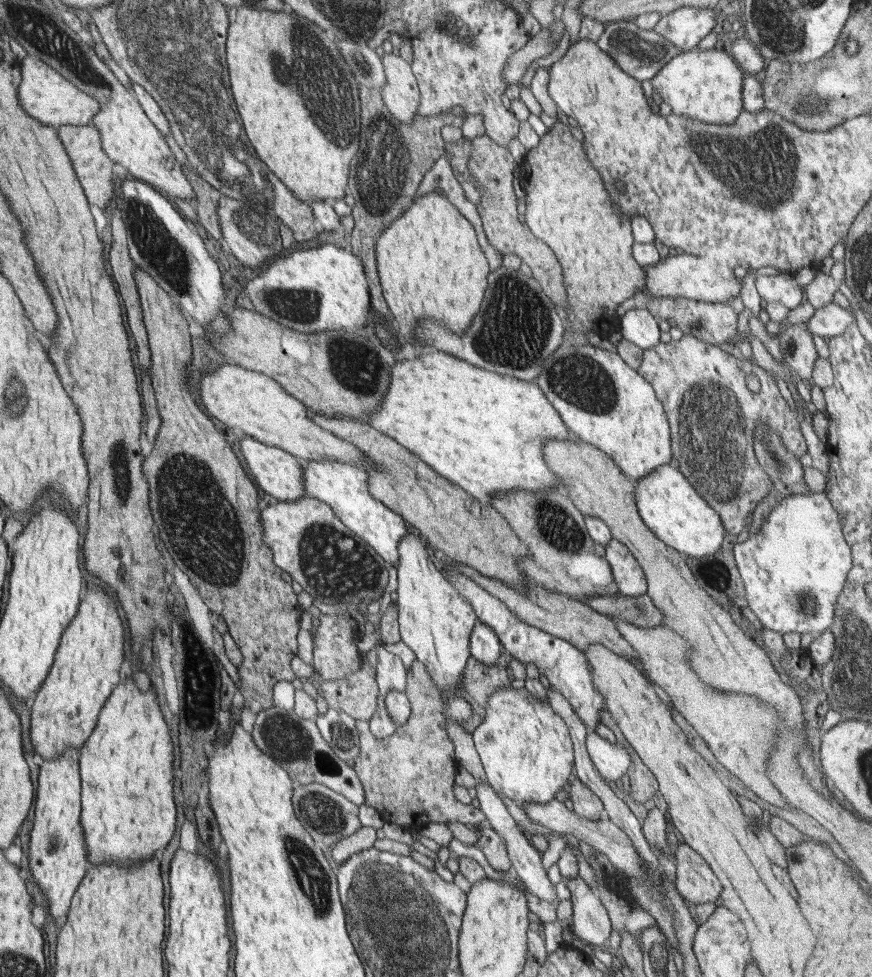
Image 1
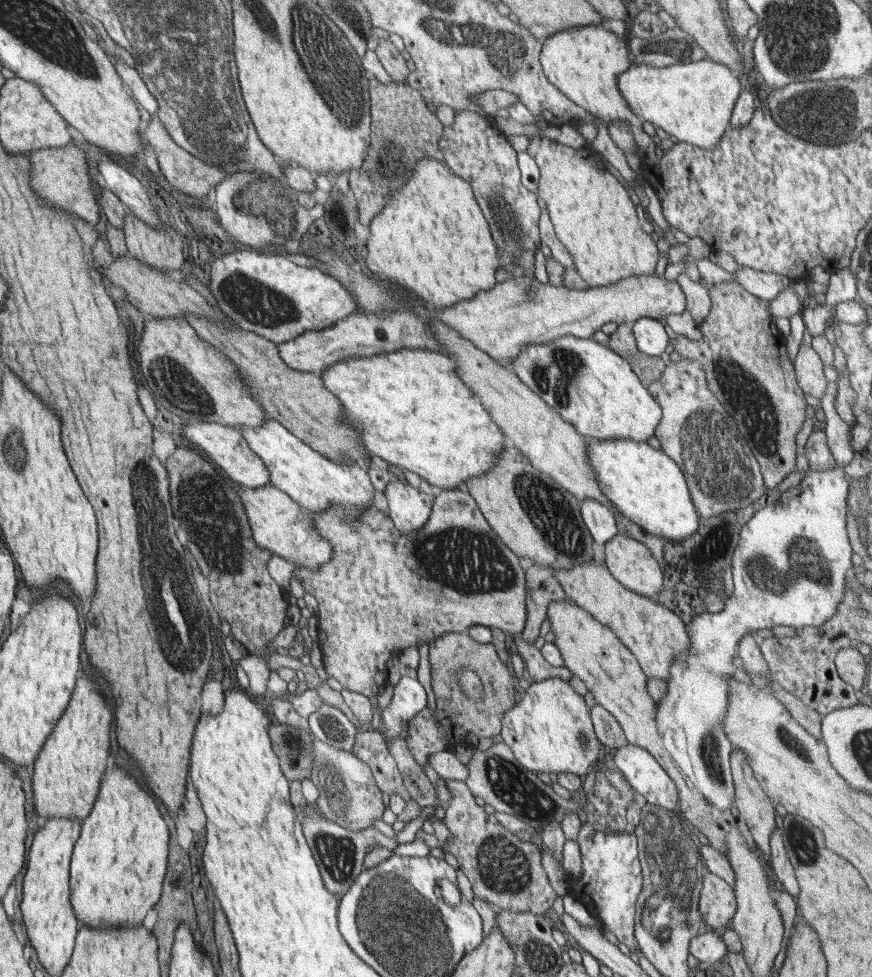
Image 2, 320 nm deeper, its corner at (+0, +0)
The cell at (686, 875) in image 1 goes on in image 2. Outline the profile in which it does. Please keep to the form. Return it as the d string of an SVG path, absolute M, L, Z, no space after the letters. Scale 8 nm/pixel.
M710 871L704 875L699 898L702 922L712 931L722 932L735 917L737 900L733 888Z

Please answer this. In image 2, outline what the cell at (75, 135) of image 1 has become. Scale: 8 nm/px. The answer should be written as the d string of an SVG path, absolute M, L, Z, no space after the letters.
M71 143L62 147L34 150L29 156L32 166L31 189L43 199L43 204L72 212L72 215L80 216L80 219L92 226L98 224L98 220L101 220L100 212L88 176L84 152Z

